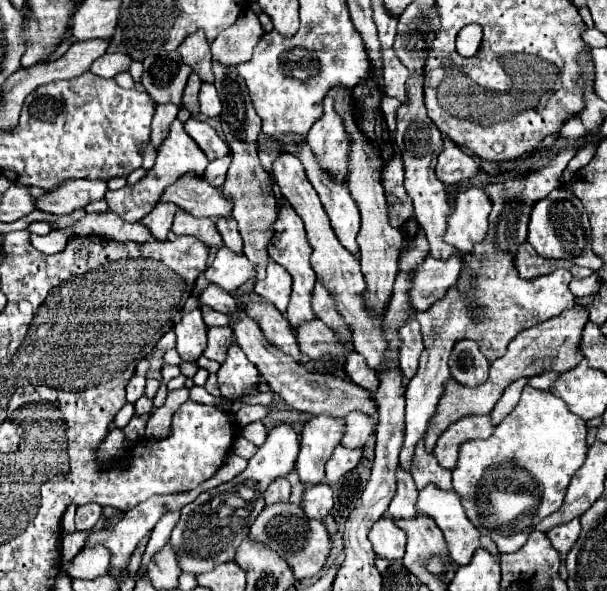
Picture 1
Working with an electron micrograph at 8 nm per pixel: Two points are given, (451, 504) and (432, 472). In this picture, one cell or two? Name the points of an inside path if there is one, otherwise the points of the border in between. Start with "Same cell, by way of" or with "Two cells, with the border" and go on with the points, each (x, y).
Two cells, with the border (419, 490), (422, 490), (426, 485), (429, 485), (430, 483), (434, 483), (434, 485), (437, 485), (438, 487), (440, 487), (440, 489), (453, 490)

